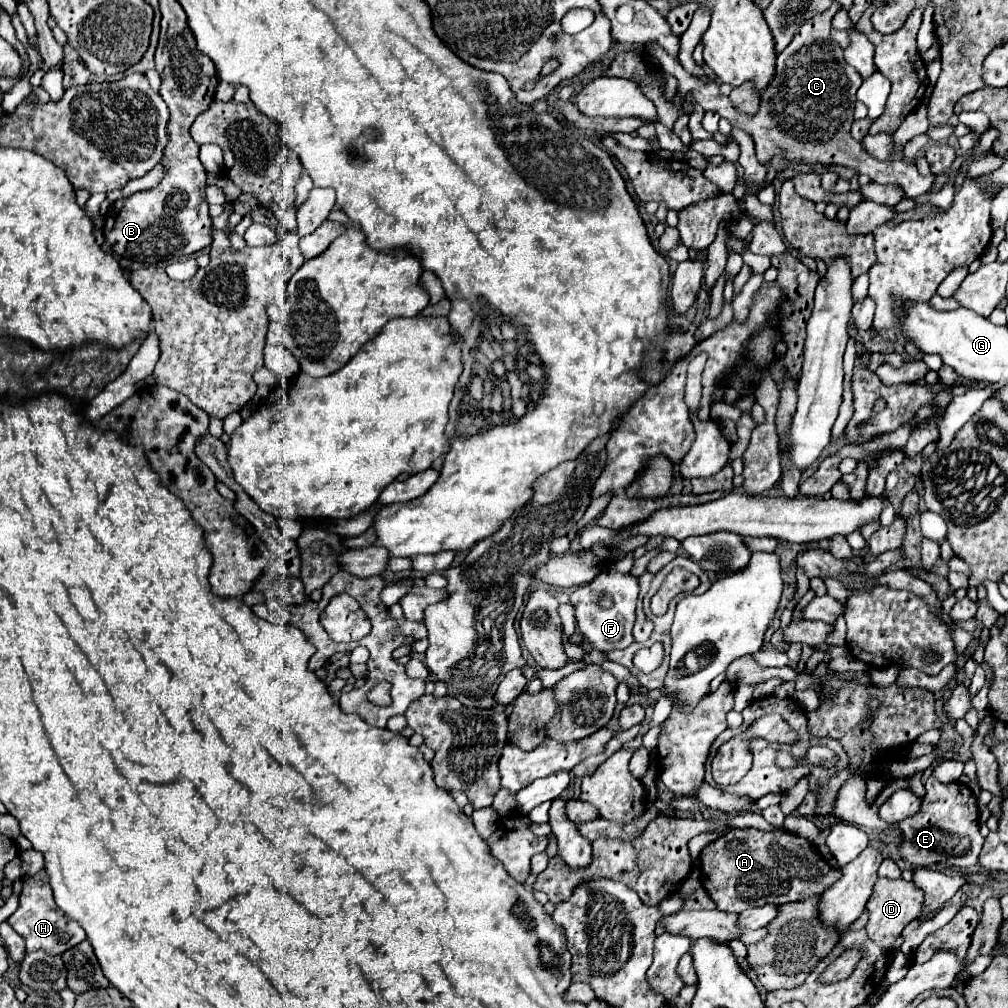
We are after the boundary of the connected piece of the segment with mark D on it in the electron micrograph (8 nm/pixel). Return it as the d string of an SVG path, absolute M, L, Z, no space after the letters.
M879 878L875 884L875 890L871 894L871 912L869 912L869 922L867 922L867 934L873 942L881 944L881 950L891 950L895 940L901 936L903 928L917 918L917 914L921 912L921 902L923 902L923 894L921 890L917 890L915 882L907 882L907 880L885 880Z

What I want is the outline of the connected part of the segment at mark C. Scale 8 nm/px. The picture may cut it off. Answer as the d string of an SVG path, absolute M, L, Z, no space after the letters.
M835 2L829 10L823 14L815 14L809 18L795 34L791 44L777 54L777 66L773 82L763 90L761 104L757 114L753 118L745 118L735 106L731 106L729 98L719 92L719 86L709 80L703 84L695 76L683 70L683 66L665 54L661 46L645 46L645 54L649 60L659 66L665 74L671 74L679 80L679 92L685 96L689 90L693 92L695 100L701 104L703 110L717 112L719 116L727 118L733 126L741 126L741 130L749 130L757 158L761 162L767 162L771 156L781 154L789 160L805 160L805 162L833 162L857 168L859 174L867 174L871 180L879 184L899 184L909 198L917 198L925 192L929 192L933 184L933 176L919 176L917 166L905 160L895 162L879 162L875 160L865 148L853 140L851 136L851 124L853 124L853 112L855 112L855 92L861 86L861 76L843 60L843 50L837 46L837 42L829 40L829 28L833 14L841 8L839 2Z

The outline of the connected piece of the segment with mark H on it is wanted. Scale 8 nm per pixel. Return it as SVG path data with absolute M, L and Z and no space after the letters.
M39 870L35 876L29 876L23 880L23 892L19 898L19 908L9 916L9 924L13 926L13 930L17 934L23 936L25 944L27 944L27 952L35 952L35 950L45 950L49 954L63 954L65 950L77 946L79 942L83 942L87 938L85 930L71 922L61 910L57 910L57 904L53 900L53 892L49 886L49 878L45 874L45 870Z

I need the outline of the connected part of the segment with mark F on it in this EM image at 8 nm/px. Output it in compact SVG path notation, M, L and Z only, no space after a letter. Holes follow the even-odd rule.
M613 560L603 564L601 574L597 574L597 578L593 578L593 582L577 588L571 594L571 604L575 606L575 616L577 616L577 628L593 650L607 654L609 650L627 648L633 642L631 630L635 624L637 594L639 594L639 578L617 572ZM603 598L609 598L613 602L613 606L611 608L601 606Z

